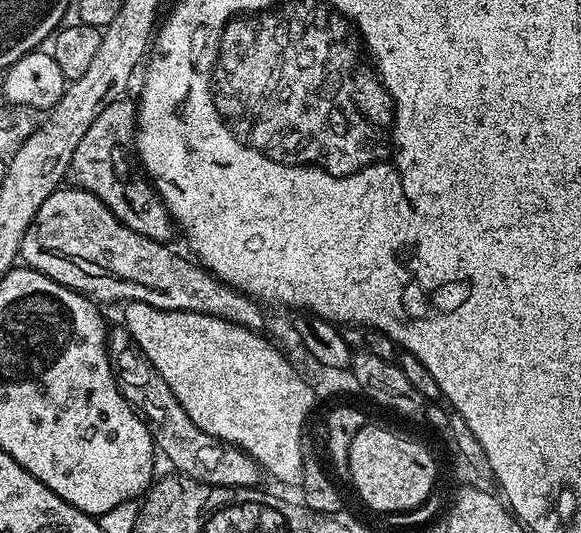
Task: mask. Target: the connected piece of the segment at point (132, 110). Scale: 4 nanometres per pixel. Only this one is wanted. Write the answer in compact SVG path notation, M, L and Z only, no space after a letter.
M127 102L110 103L101 109L97 121L93 121L85 137L81 137L77 153L73 153L69 179L82 191L98 197L126 227L133 229L133 233L141 233L141 237L149 237L158 243L170 244L171 234L176 234L177 228L163 198L146 178L135 180L131 176L131 163L127 160L127 154L130 156L133 151L137 107L134 102Z

